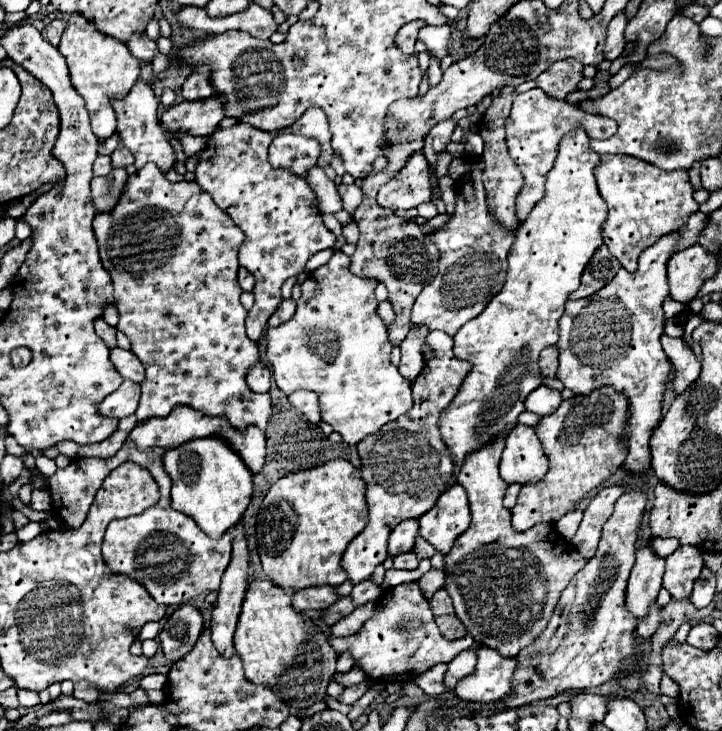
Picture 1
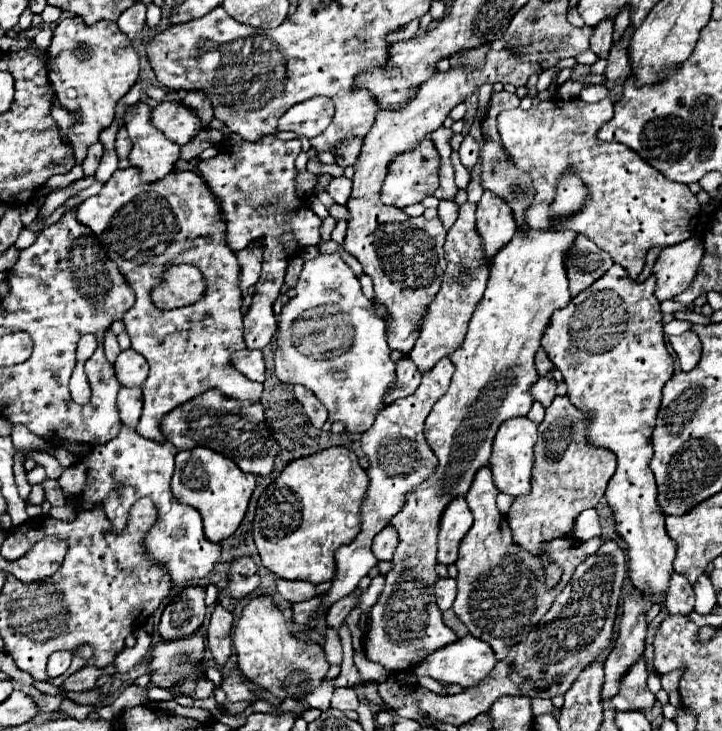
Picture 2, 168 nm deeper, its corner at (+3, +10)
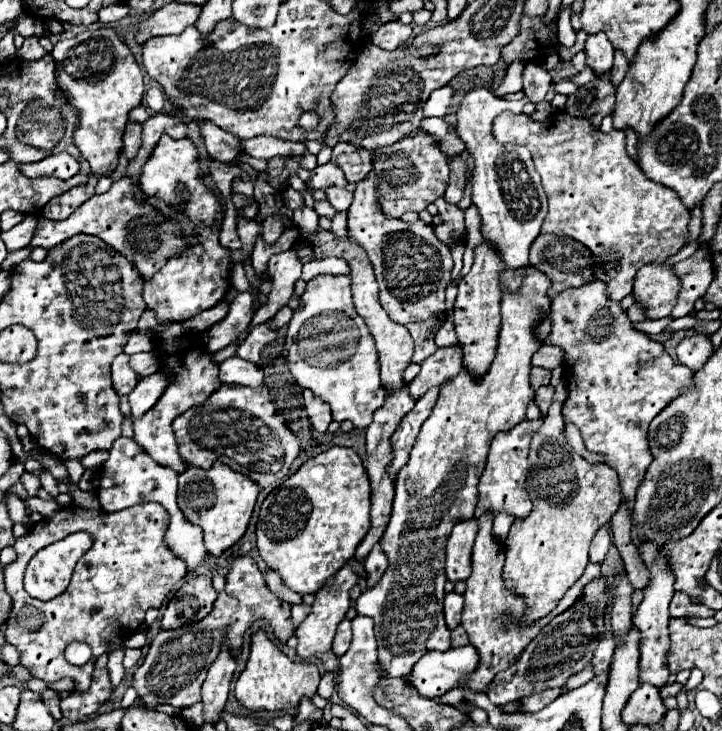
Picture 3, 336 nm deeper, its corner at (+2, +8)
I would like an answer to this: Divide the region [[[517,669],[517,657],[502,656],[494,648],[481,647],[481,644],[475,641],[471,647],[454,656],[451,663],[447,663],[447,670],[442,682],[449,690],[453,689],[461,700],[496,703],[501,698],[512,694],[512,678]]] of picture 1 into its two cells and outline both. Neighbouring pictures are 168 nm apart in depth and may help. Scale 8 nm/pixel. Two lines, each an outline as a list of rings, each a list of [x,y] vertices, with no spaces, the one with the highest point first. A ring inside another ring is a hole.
[[[476,641],[471,644],[471,647],[466,648],[459,655],[452,658],[451,663],[447,663],[447,670],[444,673],[443,683],[448,689],[453,689],[456,684],[474,672],[478,661],[478,651],[481,648],[481,644]]]
[[[481,647],[474,672],[462,678],[453,690],[461,700],[496,703],[512,694],[512,678],[517,669],[517,657],[502,656],[494,648]]]

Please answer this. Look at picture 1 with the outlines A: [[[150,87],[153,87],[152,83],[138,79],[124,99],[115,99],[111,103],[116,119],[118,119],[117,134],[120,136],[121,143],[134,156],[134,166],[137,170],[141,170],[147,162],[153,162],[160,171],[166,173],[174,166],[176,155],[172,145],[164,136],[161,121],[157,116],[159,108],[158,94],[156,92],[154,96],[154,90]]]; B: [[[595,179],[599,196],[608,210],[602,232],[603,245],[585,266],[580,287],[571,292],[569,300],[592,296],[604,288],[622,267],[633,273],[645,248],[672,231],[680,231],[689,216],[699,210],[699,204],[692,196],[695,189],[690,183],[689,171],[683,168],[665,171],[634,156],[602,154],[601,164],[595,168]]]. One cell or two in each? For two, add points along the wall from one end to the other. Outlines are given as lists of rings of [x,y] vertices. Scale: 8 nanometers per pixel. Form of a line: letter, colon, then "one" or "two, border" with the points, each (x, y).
A: one
B: two, border (603, 245), (607, 247), (610, 253), (623, 266)

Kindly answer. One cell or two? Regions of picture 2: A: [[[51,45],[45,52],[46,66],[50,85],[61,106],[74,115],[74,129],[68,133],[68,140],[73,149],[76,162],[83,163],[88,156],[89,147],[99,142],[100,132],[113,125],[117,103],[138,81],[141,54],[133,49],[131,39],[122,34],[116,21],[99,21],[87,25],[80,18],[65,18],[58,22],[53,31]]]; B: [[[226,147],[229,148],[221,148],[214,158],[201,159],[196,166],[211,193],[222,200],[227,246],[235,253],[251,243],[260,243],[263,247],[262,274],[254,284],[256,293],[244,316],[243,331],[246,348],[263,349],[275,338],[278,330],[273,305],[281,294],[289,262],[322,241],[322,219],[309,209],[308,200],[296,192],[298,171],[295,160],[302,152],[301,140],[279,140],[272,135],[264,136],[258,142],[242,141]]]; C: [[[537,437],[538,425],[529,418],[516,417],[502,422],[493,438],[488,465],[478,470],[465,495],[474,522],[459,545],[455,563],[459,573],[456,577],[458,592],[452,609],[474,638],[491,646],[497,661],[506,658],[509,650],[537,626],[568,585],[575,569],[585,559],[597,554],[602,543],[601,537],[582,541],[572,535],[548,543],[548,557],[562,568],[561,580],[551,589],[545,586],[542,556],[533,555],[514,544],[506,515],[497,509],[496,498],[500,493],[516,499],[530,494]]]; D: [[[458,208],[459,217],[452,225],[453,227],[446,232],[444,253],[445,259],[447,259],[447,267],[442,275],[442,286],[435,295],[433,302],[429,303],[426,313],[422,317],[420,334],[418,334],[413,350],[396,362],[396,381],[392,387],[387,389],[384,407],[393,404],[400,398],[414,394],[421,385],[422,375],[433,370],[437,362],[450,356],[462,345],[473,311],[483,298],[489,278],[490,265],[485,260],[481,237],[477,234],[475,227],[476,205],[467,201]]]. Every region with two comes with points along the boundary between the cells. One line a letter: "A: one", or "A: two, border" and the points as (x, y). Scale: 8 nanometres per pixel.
A: one
B: one
C: two, border (488, 465), (492, 482), (500, 492)
D: two, border (408, 354), (414, 365), (421, 375)

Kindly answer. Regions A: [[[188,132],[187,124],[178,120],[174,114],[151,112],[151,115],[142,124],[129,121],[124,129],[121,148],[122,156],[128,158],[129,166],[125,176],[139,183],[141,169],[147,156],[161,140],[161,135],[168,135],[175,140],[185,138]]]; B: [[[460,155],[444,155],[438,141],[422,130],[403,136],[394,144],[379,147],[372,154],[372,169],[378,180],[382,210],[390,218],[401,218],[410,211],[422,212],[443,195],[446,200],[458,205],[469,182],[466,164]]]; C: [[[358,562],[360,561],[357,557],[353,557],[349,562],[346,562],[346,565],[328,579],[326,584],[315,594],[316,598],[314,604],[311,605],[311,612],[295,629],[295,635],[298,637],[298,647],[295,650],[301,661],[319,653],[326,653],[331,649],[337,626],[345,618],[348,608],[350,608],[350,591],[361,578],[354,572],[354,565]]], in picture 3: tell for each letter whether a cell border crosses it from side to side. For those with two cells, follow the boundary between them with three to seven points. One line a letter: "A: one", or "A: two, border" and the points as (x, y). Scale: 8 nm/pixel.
A: two, border (141, 124), (141, 144), (137, 153), (129, 161)
B: two, border (447, 156), (448, 182), (443, 194)
C: one

